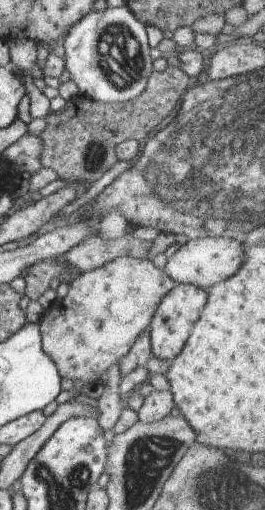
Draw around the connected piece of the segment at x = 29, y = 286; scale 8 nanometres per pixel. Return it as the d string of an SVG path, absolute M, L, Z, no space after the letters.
M62 256L58 259L41 260L36 265L31 265L30 271L23 279L25 280L23 294L29 300L35 301L48 289L49 282L52 278L58 278L61 282L65 282L63 280L66 280L67 283L70 283L78 275L79 271L68 266Z

